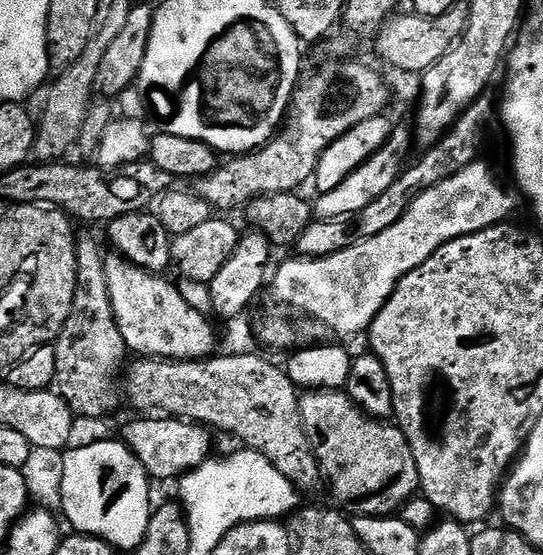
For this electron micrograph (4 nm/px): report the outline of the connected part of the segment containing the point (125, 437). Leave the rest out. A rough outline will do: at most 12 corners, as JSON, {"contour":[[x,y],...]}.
{"contour":[[184,419],[127,422],[119,437],[150,478],[210,460],[214,434]]}

